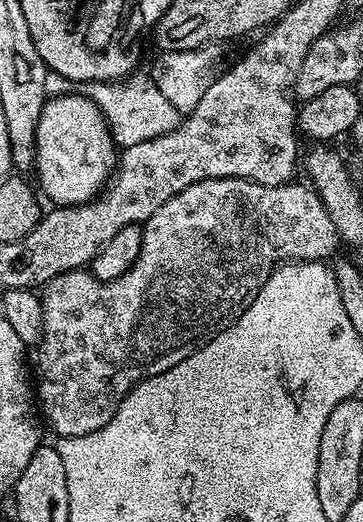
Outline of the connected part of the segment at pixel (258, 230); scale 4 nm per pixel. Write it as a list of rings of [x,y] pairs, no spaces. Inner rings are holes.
[[[208,177],[179,191],[179,195],[167,199],[167,203],[163,203],[163,207],[159,207],[159,211],[155,211],[155,215],[151,215],[151,219],[144,222],[145,238],[143,247],[139,251],[139,259],[135,259],[135,263],[119,279],[101,281],[98,277],[94,277],[92,272],[85,269],[72,269],[70,273],[60,273],[58,277],[44,285],[40,299],[45,326],[41,332],[39,348],[36,350],[36,352],[38,351],[37,369],[41,372],[41,378],[38,381],[36,378],[35,381],[35,397],[39,402],[40,412],[43,417],[43,412],[45,412],[45,417],[49,420],[50,427],[57,432],[58,438],[82,437],[91,431],[99,431],[99,427],[111,423],[119,403],[140,383],[141,378],[159,375],[163,371],[175,367],[175,363],[187,359],[187,355],[200,349],[215,334],[222,333],[227,327],[231,327],[231,323],[246,316],[255,295],[259,295],[263,283],[267,283],[267,279],[273,274],[282,259],[324,262],[334,256],[332,253],[336,251],[337,245],[339,246],[339,236],[335,223],[331,221],[331,215],[327,215],[323,203],[308,184],[297,184],[264,185],[250,181],[247,177]]]

